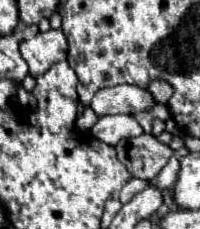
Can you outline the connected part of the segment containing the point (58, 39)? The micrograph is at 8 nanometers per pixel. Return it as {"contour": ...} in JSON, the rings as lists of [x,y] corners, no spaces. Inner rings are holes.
{"contour":[[[60,30],[38,32],[30,40],[20,42],[20,54],[28,64],[30,76],[44,74],[54,62],[66,60],[66,38]]]}

